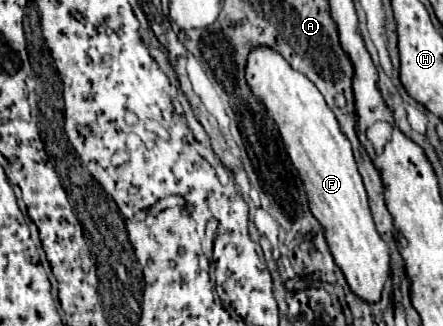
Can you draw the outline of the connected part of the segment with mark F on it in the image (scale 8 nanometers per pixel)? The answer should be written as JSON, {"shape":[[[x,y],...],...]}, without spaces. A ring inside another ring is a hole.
{"shape":[[[269,48],[251,50],[245,76],[253,94],[265,104],[279,128],[285,150],[305,184],[309,208],[321,222],[329,250],[343,270],[347,284],[359,298],[377,302],[389,276],[389,250],[375,230],[351,144],[341,132],[335,114],[327,108],[317,86]]]}

